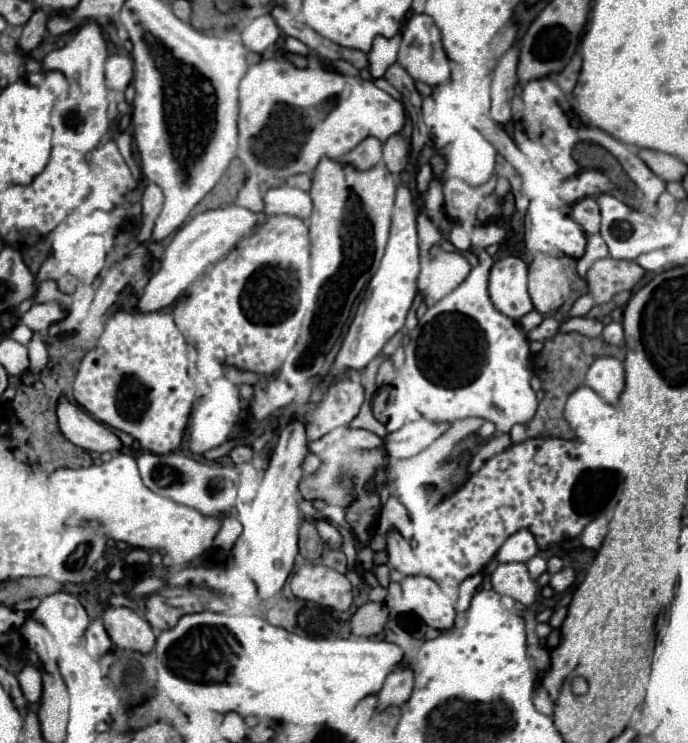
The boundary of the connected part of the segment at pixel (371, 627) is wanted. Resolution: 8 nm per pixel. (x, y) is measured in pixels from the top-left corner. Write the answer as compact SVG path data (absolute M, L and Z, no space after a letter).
M367 602L363 604L357 614L351 618L351 632L353 636L375 636L385 628L385 622L389 618L389 608L383 602L383 612L381 612L381 602Z

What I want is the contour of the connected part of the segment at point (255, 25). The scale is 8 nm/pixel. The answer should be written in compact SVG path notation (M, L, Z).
M271 14L255 18L249 26L241 30L243 44L253 52L263 52L265 48L273 46L279 36L281 36L281 30Z

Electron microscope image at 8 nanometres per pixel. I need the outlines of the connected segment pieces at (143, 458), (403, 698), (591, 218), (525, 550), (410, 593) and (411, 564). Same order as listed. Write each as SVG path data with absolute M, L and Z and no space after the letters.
M145 452L137 458L137 466L141 472L141 480L149 490L159 492L179 504L197 508L203 514L225 514L235 504L237 486L239 486L239 468L237 466L209 466L197 460L187 460L183 456L157 456Z
M393 668L389 672L379 696L379 710L387 706L401 706L409 700L413 690L413 668Z
M587 196L583 200L579 200L573 206L573 218L577 220L577 224L583 228L583 232L587 236L599 232L599 222L601 222L601 214L599 214L599 204L595 196Z
M517 530L513 536L505 540L505 544L497 552L499 562L527 562L537 554L535 536L529 530Z
M405 576L401 580L405 604L431 628L451 630L455 620L455 600L447 596L435 580L427 576Z
M393 529L386 534L389 567L408 575L415 575L419 570L419 560L415 558L410 542Z

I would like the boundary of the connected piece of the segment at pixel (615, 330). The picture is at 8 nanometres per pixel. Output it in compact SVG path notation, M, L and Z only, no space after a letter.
M611 322L611 324L605 326L605 330L603 330L603 338L605 338L609 344L621 344L621 342L623 342L623 326L617 324L617 322Z

